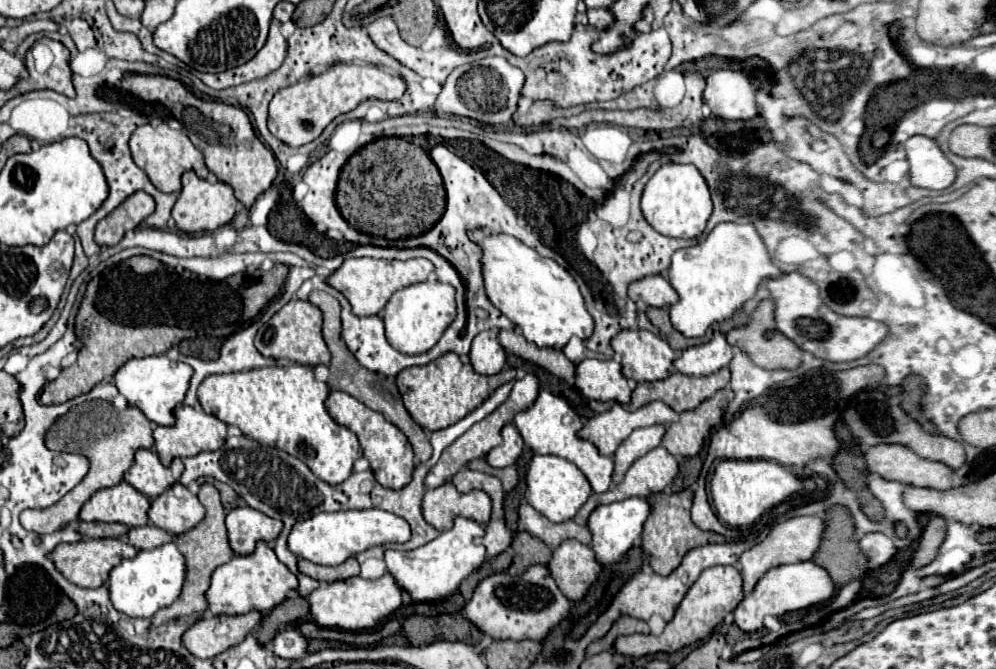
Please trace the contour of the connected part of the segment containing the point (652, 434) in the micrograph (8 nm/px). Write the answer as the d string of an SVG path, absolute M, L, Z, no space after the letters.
M648 426L648 428L640 428L634 430L616 450L614 454L614 474L612 474L612 484L620 484L628 472L628 468L640 458L644 456L648 450L656 448L662 438L664 438L664 426Z

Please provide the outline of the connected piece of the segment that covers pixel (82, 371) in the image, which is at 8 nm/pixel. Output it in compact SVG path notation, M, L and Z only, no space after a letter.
M90 284L88 292L82 300L82 306L78 310L76 316L76 328L88 328L88 338L82 338L82 348L78 354L78 360L62 370L62 374L48 382L38 398L40 404L62 404L66 400L72 400L80 394L90 392L96 384L100 384L102 380L114 376L130 358L144 358L144 356L158 356L164 354L166 350L170 350L172 346L178 346L182 336L182 330L176 326L122 326L118 322L108 320L100 310L98 310L98 284Z

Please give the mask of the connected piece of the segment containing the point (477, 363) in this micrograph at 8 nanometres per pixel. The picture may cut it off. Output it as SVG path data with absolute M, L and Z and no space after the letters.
M486 330L474 338L472 350L470 350L470 362L472 362L474 370L484 376L498 374L504 368L506 352L498 342L496 332Z

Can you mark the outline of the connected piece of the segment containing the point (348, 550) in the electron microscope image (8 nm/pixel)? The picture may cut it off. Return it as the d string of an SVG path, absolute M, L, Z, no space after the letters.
M370 508L370 510L340 510L340 512L324 512L324 514L316 514L304 522L298 522L292 528L292 534L288 538L288 548L298 556L298 558L306 558L314 564L322 564L322 566L338 566L342 562L346 562L348 558L366 552L372 546L382 546L382 544L390 544L390 542L408 542L412 538L410 526L404 518L386 512L386 510L378 510L378 508Z

